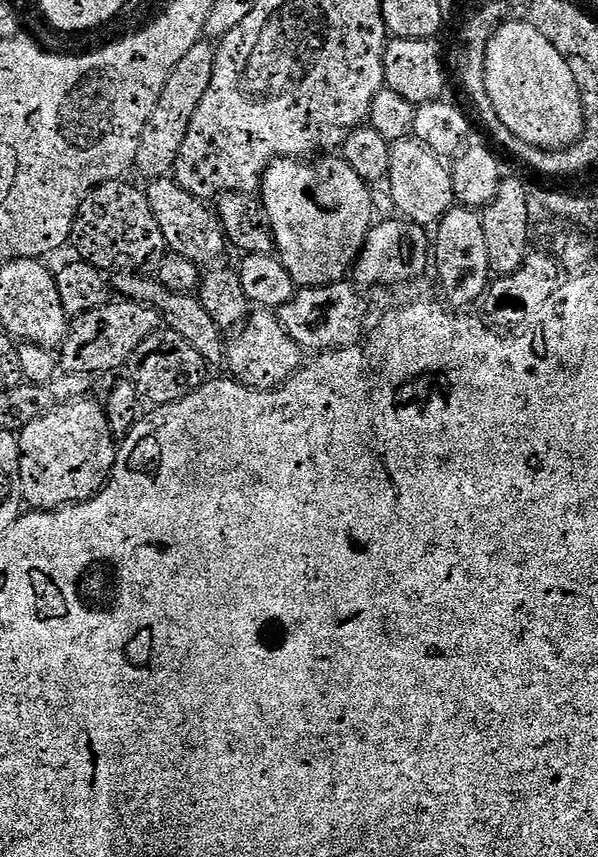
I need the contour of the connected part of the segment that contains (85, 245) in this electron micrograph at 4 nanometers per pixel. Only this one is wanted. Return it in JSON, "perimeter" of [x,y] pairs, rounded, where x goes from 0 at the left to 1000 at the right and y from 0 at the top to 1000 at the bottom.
{"perimeter":[[[207,208],[179,211],[140,230],[120,261],[120,280],[142,305],[201,303],[209,299],[227,308],[241,308],[246,303],[259,305],[276,293],[271,264],[247,238],[246,228],[211,211]]]}

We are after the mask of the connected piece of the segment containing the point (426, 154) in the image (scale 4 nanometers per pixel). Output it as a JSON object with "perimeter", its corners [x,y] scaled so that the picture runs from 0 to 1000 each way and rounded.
{"perimeter":[[[694,161],[654,165],[645,218],[656,223],[656,233],[671,247],[667,251],[692,261],[727,264],[759,240],[751,193],[729,181],[724,173],[714,173],[704,163]]]}

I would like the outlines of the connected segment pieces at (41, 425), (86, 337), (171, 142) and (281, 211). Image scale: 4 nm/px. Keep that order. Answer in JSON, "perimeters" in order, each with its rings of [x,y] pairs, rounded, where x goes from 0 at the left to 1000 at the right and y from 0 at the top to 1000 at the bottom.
{"perimeters":[[[[154,464],[112,468],[84,477],[69,488],[52,490],[43,498],[35,499],[30,512],[33,515],[30,569],[37,575],[38,587],[54,595],[99,595],[154,582],[181,564],[187,545],[194,543],[197,518],[179,492],[176,473],[167,469],[159,471]]],[[[194,348],[167,359],[132,365],[115,377],[114,390],[97,411],[97,420],[114,434],[187,434],[206,425],[209,428],[219,421],[224,408],[231,408],[244,394],[269,386],[269,383],[271,370],[264,361],[231,350]]],[[[336,44],[291,77],[231,166],[226,200],[234,200],[237,204],[247,205],[246,208],[274,208],[293,197],[294,186],[304,175],[304,166],[311,166],[311,152],[318,147],[318,138],[324,138],[324,128],[331,128],[338,110],[344,110],[351,100],[351,91],[358,86],[361,58],[360,50]]],[[[542,180],[533,184],[470,182],[467,187],[458,187],[455,193],[441,200],[441,209],[438,211],[438,225],[441,224],[441,230],[438,230],[438,237],[445,250],[452,254],[455,277],[462,280],[460,293],[467,295],[467,303],[475,308],[495,334],[502,336],[537,336],[547,331],[567,331],[580,323],[575,322],[580,317],[584,321],[590,316],[595,300],[609,291],[609,285],[615,280],[615,273],[625,265],[625,256],[622,257],[622,224],[615,219],[620,218],[617,218],[612,211],[577,187],[562,180]]]]}

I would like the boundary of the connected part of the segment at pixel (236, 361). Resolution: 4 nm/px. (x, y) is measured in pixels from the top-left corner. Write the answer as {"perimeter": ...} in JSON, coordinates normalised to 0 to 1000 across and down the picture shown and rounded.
{"perimeter":[[[428,362],[408,373],[390,397],[378,401],[378,425],[388,428],[386,438],[400,441],[416,453],[453,455],[477,448],[505,428],[505,407],[478,390],[468,370],[455,362]]]}

